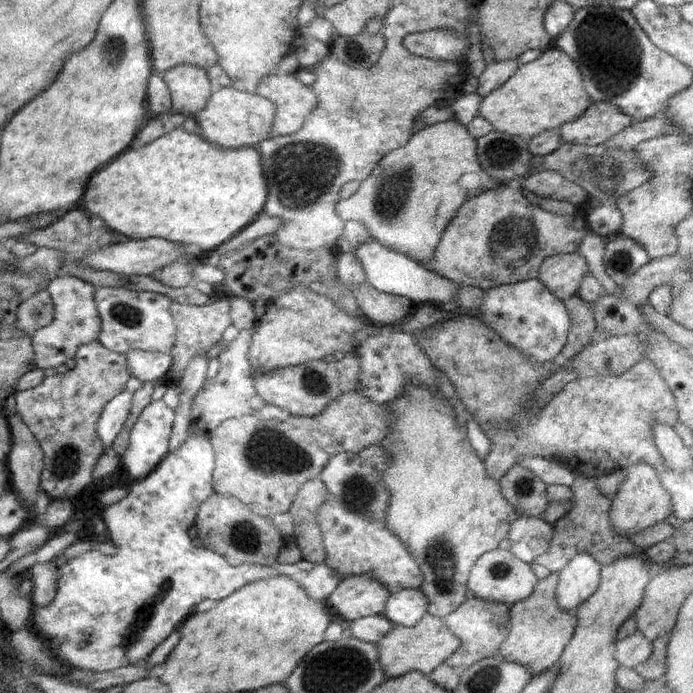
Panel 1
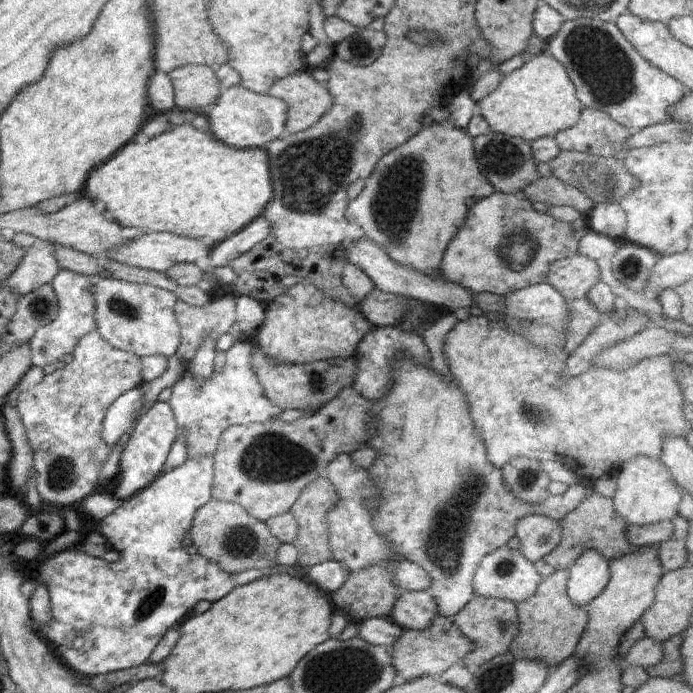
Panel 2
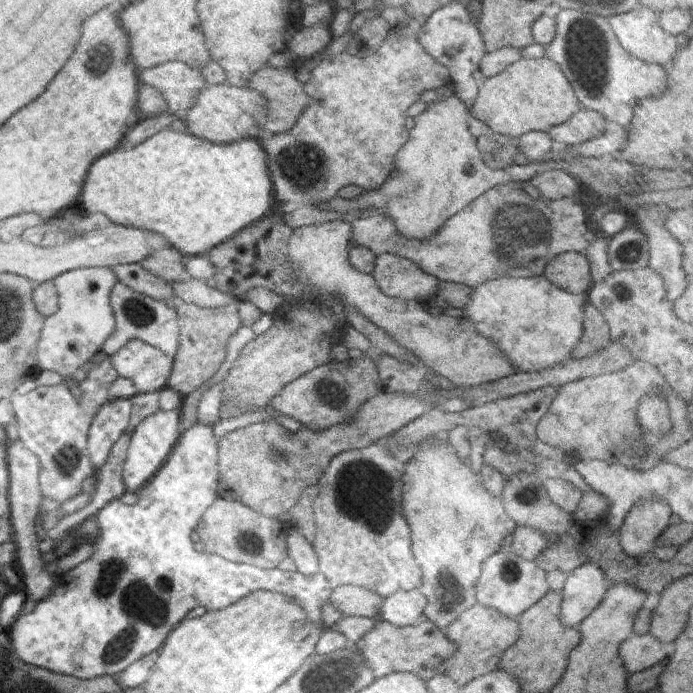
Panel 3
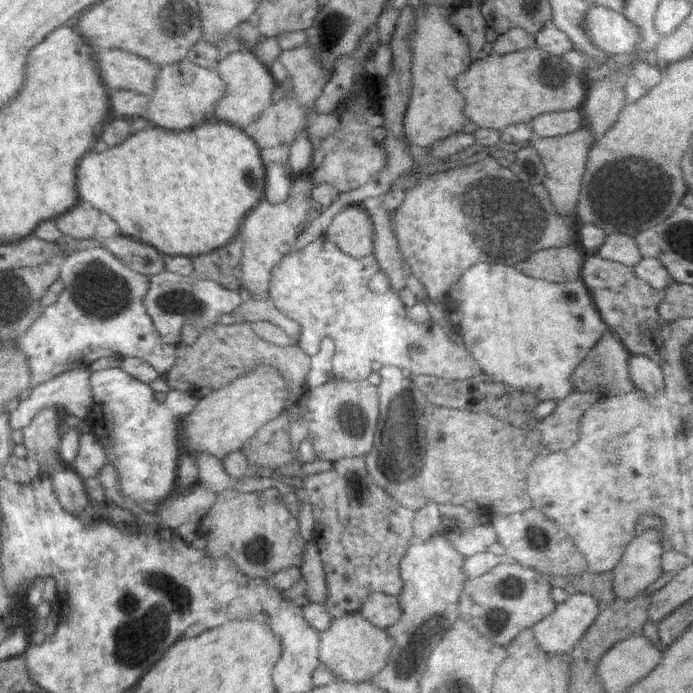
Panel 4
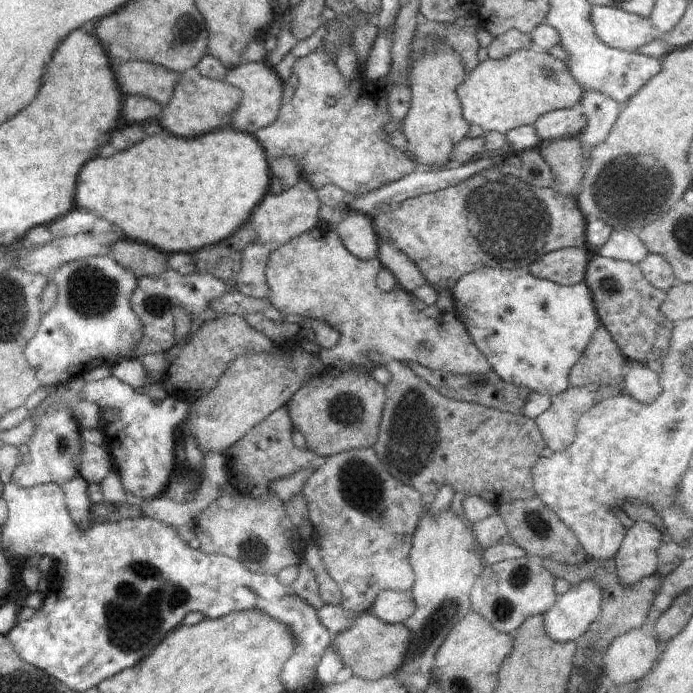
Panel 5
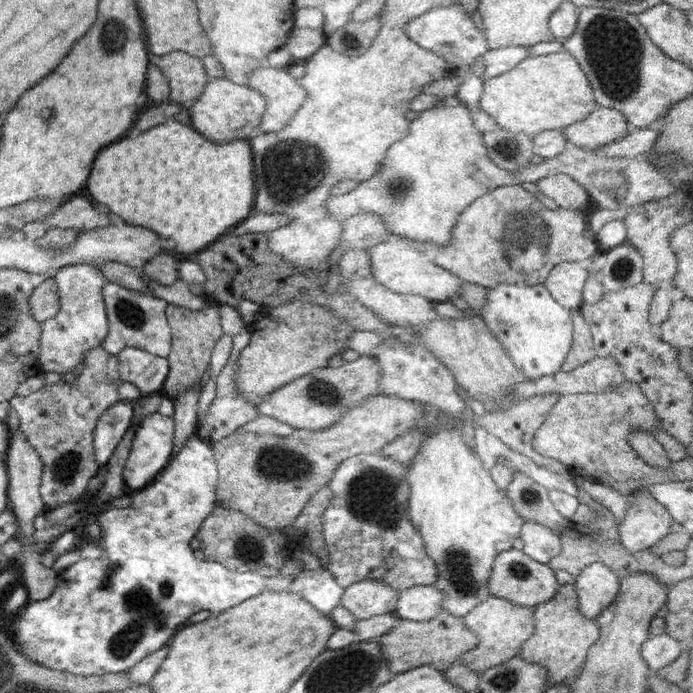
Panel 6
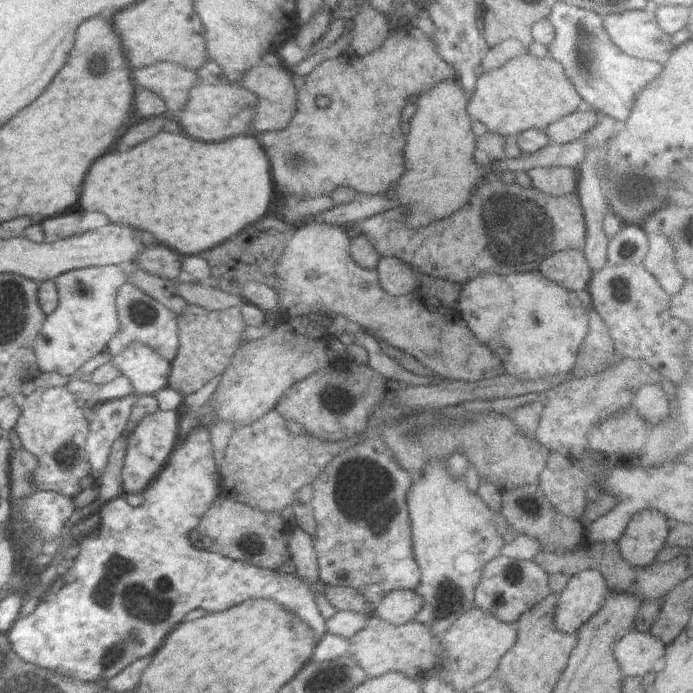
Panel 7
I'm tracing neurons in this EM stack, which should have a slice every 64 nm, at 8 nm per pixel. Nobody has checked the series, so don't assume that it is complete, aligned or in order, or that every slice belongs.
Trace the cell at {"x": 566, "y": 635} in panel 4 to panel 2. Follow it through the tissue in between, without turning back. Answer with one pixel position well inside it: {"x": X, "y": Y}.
{"x": 588, "y": 578}

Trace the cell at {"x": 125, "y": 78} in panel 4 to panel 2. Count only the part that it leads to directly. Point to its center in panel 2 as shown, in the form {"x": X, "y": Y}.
{"x": 197, "y": 87}

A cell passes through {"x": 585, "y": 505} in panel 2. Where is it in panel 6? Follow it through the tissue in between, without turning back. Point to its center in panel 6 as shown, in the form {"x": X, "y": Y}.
{"x": 600, "y": 543}

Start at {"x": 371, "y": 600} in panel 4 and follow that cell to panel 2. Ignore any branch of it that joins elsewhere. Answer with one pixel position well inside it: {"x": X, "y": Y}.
{"x": 414, "y": 610}

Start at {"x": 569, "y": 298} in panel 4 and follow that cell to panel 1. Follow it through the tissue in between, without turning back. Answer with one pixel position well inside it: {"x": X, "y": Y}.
{"x": 530, "y": 317}

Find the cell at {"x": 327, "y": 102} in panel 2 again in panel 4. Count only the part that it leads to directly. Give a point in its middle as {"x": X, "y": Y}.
{"x": 250, "y": 84}

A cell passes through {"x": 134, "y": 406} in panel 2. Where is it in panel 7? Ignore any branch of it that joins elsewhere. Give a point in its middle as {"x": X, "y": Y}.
{"x": 109, "y": 426}

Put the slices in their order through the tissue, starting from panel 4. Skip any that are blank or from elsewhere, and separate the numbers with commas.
4, 5, 7, 3, 6, 1, 2

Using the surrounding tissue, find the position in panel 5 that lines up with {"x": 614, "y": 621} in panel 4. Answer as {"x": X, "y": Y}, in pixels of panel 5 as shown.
{"x": 615, "y": 614}

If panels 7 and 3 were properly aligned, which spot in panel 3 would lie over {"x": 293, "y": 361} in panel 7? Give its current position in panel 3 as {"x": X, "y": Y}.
{"x": 293, "y": 361}

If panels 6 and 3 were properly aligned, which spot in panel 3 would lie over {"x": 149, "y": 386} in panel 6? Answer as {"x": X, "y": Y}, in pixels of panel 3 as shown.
{"x": 153, "y": 381}

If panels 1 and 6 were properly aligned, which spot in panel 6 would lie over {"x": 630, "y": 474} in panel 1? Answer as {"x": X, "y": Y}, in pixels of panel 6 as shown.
{"x": 627, "y": 488}

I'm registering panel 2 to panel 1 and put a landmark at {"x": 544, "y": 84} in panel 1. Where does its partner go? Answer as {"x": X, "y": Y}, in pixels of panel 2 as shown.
{"x": 535, "y": 88}

